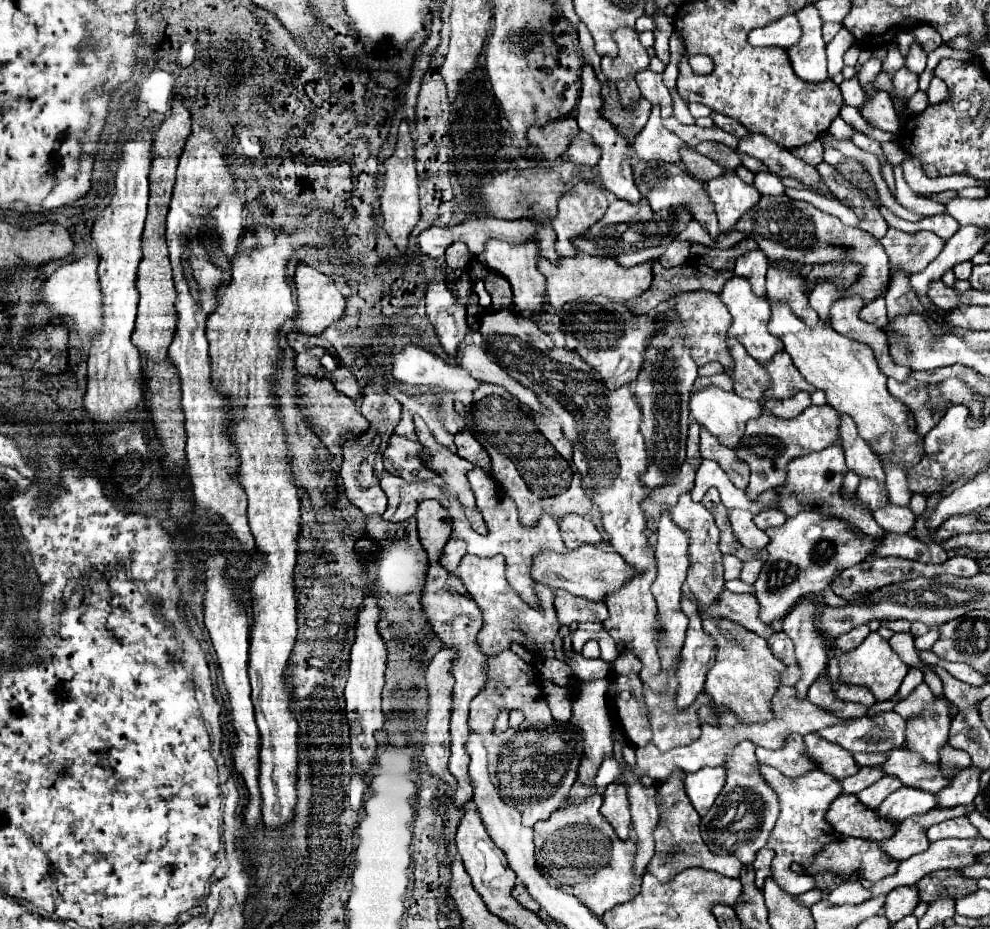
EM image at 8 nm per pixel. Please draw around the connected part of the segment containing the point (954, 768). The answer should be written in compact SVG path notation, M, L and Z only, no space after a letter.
M945 744L943 750L939 750L939 758L943 762L943 774L947 774L947 776L957 774L959 770L963 770L971 764L971 756L965 750L957 750L949 744Z

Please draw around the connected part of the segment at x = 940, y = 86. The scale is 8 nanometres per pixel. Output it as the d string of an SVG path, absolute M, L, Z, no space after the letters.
M933 78L931 80L931 84L929 84L929 88L927 88L927 96L929 96L929 104L939 104L939 102L943 102L945 98L947 98L947 94L949 94L949 90L947 90L947 86L945 86L945 82L941 80L941 78Z

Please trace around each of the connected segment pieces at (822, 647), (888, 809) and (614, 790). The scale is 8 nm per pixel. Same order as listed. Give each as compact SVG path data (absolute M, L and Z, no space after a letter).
M801 600L783 618L783 632L793 640L797 662L801 666L801 680L795 686L797 696L805 698L813 680L827 668L827 642L815 624L819 610L813 600Z
M903 786L897 792L893 792L879 808L877 812L883 818L889 818L891 822L903 822L903 818L909 818L913 814L923 814L937 806L937 796L919 788Z
M613 782L603 792L603 806L601 814L607 822L615 828L619 838L629 838L631 834L631 814L629 814L629 800L627 800L627 786L621 782Z

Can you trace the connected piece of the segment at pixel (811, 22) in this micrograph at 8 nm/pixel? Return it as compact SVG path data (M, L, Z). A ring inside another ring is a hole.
M813 4L809 8L799 10L797 18L803 26L803 36L801 36L799 44L795 44L787 50L793 70L805 82L823 82L829 78L825 42L821 38L823 20Z

